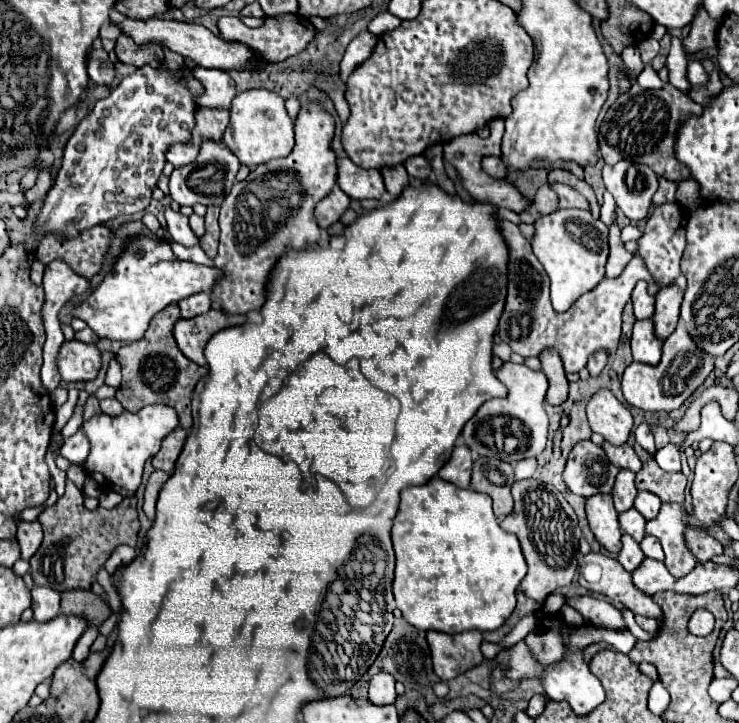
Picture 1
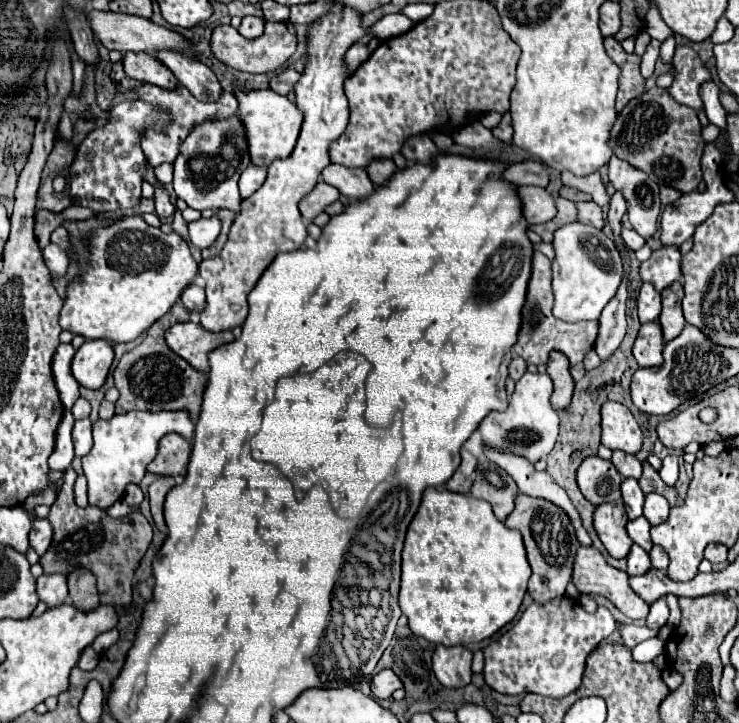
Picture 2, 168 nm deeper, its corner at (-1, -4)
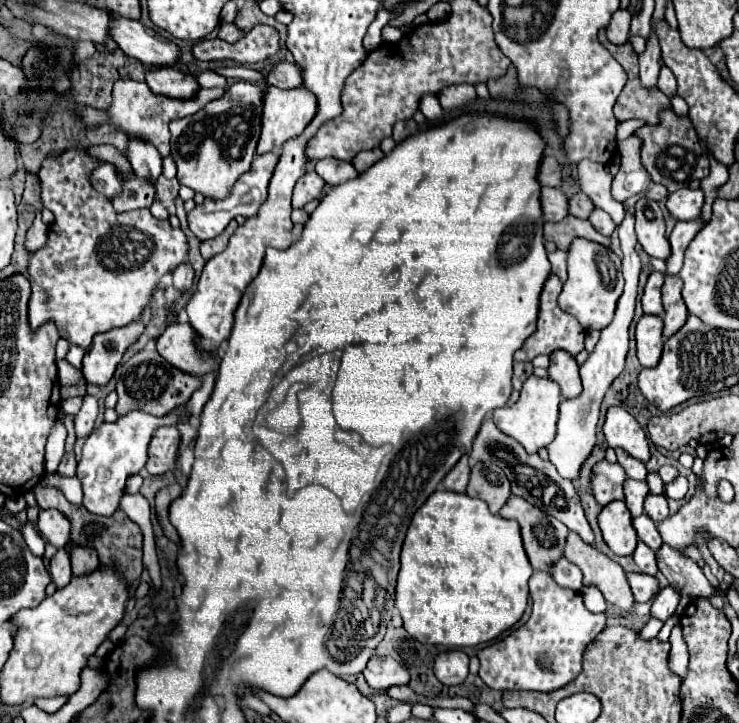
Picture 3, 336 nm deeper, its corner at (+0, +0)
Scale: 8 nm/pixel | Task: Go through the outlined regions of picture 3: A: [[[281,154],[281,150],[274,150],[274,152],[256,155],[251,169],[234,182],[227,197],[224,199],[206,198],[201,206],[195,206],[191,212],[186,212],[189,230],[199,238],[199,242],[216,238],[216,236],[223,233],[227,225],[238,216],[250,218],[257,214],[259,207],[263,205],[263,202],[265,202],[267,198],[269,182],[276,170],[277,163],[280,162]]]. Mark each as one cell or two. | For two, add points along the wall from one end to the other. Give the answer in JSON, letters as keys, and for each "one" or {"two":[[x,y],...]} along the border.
{"A":"one"}

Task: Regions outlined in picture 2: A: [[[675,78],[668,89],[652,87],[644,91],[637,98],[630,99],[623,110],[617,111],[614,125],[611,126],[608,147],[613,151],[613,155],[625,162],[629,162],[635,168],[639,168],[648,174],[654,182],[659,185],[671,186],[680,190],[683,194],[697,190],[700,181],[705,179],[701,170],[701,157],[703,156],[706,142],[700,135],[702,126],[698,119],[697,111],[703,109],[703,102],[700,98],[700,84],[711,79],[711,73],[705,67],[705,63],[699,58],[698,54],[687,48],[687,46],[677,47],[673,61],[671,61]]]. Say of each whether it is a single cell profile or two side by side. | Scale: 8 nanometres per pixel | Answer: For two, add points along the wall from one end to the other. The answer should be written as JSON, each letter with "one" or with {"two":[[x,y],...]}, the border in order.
{"A":{"two":[[667,89],[676,101],[689,105],[696,111]]}}

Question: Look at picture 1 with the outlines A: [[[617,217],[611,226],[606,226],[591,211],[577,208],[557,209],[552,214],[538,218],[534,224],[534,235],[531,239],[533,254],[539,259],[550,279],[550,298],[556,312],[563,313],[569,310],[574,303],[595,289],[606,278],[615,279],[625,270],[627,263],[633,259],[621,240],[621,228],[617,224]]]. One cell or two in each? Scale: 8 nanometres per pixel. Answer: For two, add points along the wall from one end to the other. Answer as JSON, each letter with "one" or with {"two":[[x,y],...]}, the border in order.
{"A":{"two":[[608,227],[607,245],[609,251],[605,262],[606,276]]}}

